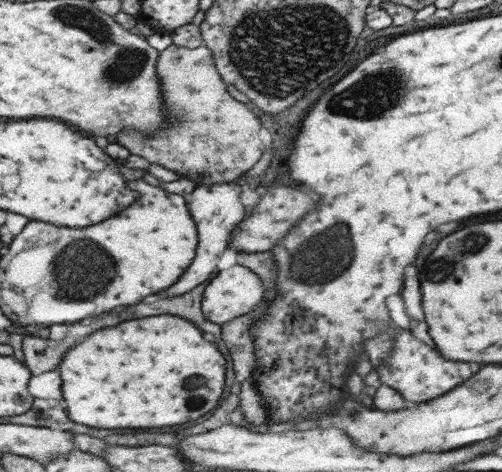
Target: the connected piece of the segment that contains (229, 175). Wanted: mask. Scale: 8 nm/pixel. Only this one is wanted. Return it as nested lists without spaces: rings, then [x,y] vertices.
[[[172,43],[160,52],[157,71],[164,83],[166,105],[178,121],[172,129],[152,139],[136,131],[122,131],[118,135],[120,145],[128,147],[134,155],[142,155],[152,163],[186,175],[196,185],[234,181],[264,157],[262,151],[266,147],[260,137],[260,119],[250,107],[228,93],[227,83],[218,72],[213,51],[208,46],[188,48]]]

